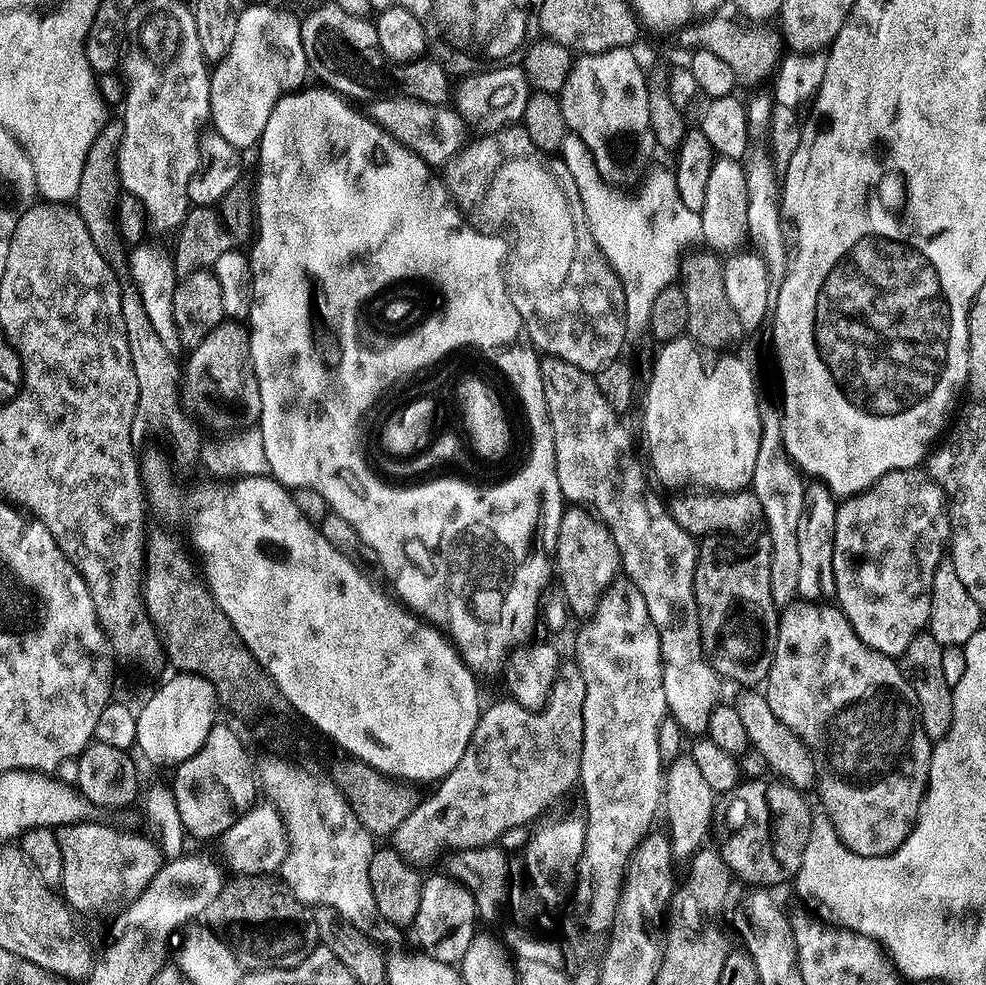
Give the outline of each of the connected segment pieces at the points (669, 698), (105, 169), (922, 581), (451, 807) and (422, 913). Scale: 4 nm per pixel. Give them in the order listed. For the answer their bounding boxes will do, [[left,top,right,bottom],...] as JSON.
[[540,355,718,737],[74,130,129,274],[834,467,949,658],[390,662,586,866],[410,876,478,965]]

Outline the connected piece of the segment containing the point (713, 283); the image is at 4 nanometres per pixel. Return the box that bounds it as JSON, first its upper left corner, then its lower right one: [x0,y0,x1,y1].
[682,250,742,350]

